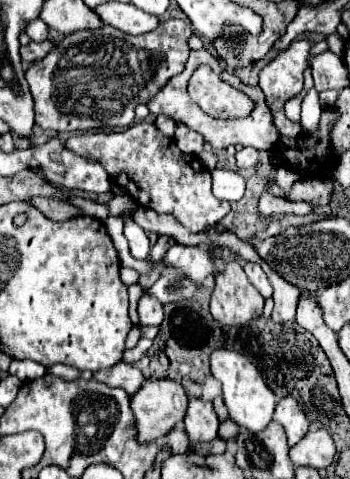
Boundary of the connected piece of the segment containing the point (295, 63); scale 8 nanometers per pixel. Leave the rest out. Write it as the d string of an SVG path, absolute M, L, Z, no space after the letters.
M298 39L292 41L292 45L286 51L280 51L262 71L260 71L260 89L266 95L266 103L272 109L272 117L274 117L274 125L278 127L278 131L286 137L300 137L302 135L302 127L298 123L292 123L286 113L284 113L284 103L290 101L290 97L300 95L302 87L304 87L304 69L306 69L306 59L308 59L308 49L310 49L310 41L308 39Z

